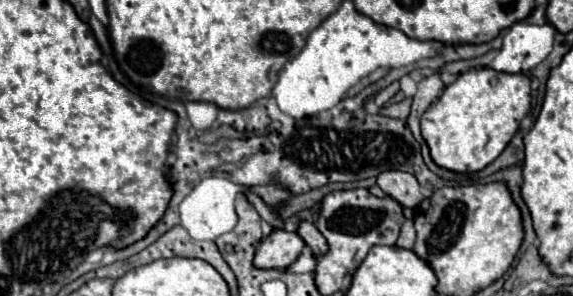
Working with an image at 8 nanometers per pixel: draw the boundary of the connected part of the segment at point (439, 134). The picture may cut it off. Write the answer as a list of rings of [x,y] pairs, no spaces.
[[[491,67],[461,73],[423,115],[421,133],[439,167],[469,173],[481,171],[513,139],[519,121],[531,109],[531,79],[525,73],[499,73]]]

